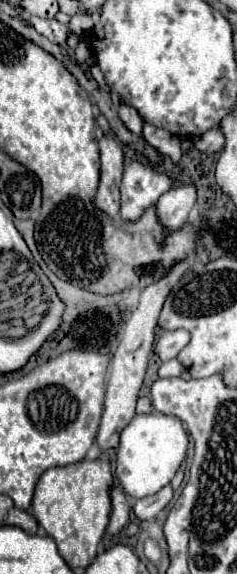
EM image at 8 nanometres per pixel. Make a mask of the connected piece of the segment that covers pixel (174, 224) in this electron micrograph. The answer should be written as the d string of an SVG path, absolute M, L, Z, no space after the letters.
M177 185L175 189L163 193L155 205L159 223L167 231L167 235L179 231L187 223L187 215L195 205L195 187L193 185Z

